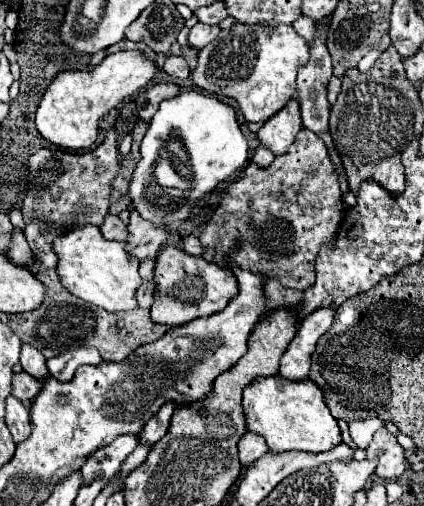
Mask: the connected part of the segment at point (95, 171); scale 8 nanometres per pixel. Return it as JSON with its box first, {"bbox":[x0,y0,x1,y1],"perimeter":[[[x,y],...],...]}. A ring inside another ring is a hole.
{"bbox":[23,130,117,274],"perimeter":[[[109,130],[105,142],[91,150],[89,154],[73,154],[65,150],[39,150],[29,158],[29,170],[35,176],[35,184],[29,188],[23,202],[23,220],[25,220],[25,238],[33,252],[31,274],[45,272],[57,266],[57,254],[51,248],[51,242],[65,234],[73,224],[95,224],[101,226],[101,220],[109,210],[109,190],[111,182],[117,176],[117,132]]]}

